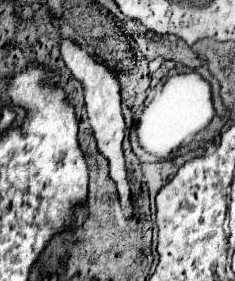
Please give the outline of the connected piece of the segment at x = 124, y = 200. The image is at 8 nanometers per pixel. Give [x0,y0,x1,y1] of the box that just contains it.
[60,38,134,218]

